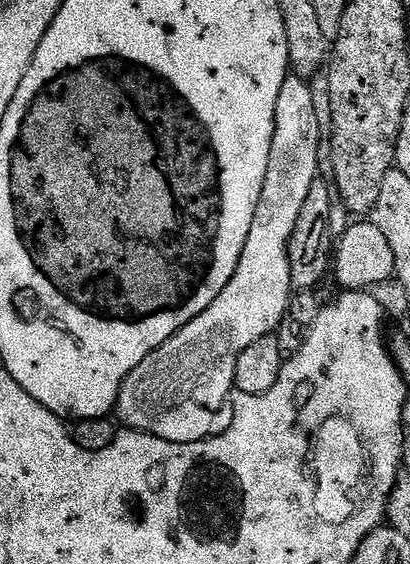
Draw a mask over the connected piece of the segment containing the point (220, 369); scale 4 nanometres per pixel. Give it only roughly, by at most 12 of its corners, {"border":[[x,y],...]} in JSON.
{"border":[[287,75],[228,286],[118,391],[127,429],[211,439],[240,354],[290,305],[319,179],[309,83]]}

